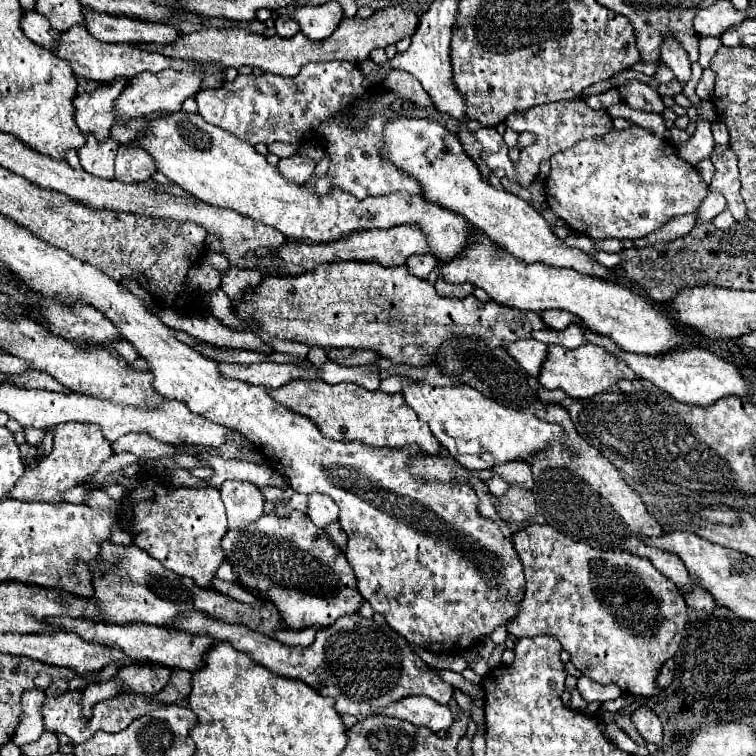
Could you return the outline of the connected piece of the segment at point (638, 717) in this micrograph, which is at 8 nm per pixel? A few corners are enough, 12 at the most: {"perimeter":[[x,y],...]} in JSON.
{"perimeter":[[648,706],[631,721],[648,744],[662,744],[662,722]]}

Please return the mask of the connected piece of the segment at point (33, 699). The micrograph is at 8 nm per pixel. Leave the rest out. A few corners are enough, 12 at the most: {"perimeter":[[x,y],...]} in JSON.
{"perimeter":[[42,690],[22,694],[22,716],[14,732],[18,746],[44,732]]}

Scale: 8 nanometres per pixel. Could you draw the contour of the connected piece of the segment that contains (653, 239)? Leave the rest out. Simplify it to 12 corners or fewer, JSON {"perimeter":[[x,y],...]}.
{"perimeter":[[696,214],[668,220],[660,230],[634,240],[636,248],[672,242],[688,234]]}

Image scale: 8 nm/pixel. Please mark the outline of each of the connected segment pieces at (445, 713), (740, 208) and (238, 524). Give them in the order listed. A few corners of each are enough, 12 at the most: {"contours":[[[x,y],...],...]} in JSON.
{"contours":[[[428,696],[396,700],[378,714],[432,732],[448,730],[454,716]],[[714,146],[716,168],[710,190],[726,196],[736,220],[746,218],[740,196],[736,154],[730,146]],[[252,482],[220,486],[230,530],[242,530],[264,514],[264,496]]]}

